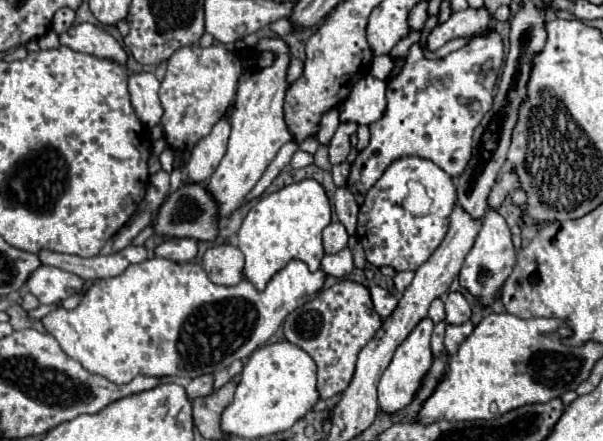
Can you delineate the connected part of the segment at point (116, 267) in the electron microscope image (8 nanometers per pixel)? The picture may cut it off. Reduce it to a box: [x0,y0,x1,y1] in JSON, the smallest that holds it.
[40,246,146,280]

